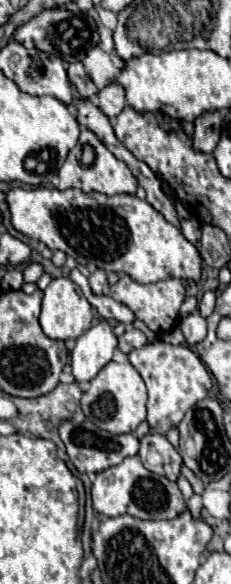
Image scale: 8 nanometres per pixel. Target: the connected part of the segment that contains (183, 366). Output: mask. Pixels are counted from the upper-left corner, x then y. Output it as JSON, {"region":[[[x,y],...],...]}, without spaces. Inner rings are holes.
{"region":[[[164,341],[146,343],[140,349],[128,353],[128,361],[142,375],[148,387],[148,423],[152,433],[164,435],[170,427],[176,427],[184,413],[196,405],[196,401],[206,399],[212,389],[212,377],[204,363],[184,345],[170,345]]]}

